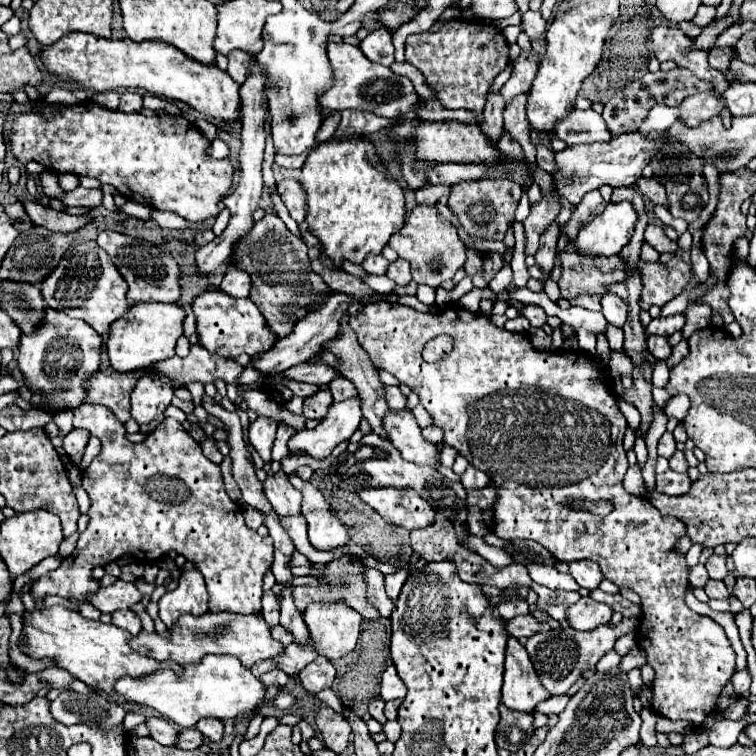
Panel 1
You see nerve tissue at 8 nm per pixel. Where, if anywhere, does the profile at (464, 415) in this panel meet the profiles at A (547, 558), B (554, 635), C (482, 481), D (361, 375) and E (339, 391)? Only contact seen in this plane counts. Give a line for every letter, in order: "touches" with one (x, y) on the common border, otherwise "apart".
A: touches (539, 543)
B: touches (639, 625)
C: touches (481, 470)
D: touches (360, 344)
E: apart

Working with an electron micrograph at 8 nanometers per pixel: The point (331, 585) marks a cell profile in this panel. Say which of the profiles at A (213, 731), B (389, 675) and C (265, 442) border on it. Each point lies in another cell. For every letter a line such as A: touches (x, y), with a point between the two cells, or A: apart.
A: apart
B: apart
C: apart

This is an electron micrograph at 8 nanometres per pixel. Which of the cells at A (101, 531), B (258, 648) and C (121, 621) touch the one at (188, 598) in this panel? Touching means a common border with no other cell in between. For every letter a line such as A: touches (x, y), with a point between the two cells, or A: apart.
A: touches (205, 586)
B: touches (188, 613)
C: apart

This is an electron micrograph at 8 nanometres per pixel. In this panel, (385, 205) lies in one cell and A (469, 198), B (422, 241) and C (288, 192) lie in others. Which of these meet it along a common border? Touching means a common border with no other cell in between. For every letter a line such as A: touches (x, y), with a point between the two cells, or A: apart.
A: apart
B: touches (398, 230)
C: touches (306, 196)

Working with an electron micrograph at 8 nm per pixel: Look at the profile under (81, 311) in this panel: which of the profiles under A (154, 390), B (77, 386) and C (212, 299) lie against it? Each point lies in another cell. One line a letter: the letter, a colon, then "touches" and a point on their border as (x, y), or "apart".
A: apart
B: touches (77, 318)
C: apart

